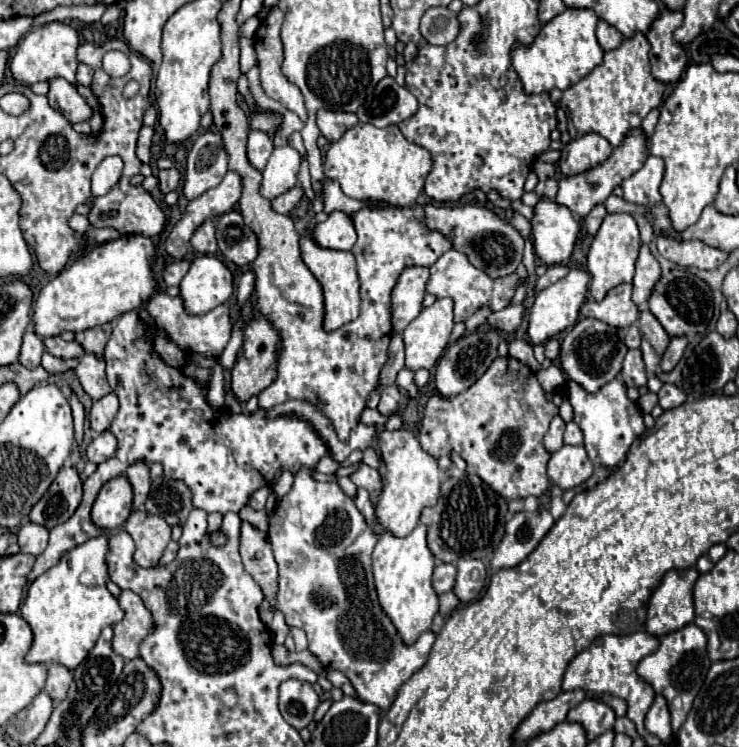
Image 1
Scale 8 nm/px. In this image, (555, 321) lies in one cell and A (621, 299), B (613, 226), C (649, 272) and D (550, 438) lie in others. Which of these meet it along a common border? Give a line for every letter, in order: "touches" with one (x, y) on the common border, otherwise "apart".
A: touches (580, 307)
B: touches (589, 282)
C: apart
D: apart

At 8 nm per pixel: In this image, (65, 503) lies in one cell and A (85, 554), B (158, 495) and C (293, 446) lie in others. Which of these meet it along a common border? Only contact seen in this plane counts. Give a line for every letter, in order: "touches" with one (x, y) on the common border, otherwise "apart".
A: apart
B: apart
C: touches (75, 509)

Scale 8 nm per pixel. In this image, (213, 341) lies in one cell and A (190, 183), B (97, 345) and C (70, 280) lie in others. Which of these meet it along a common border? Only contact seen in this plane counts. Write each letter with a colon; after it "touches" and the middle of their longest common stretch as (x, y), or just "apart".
A: apart
B: apart
C: touches (150, 298)

